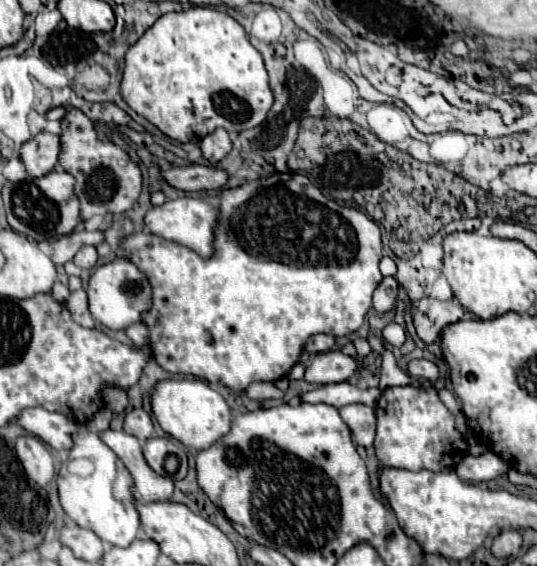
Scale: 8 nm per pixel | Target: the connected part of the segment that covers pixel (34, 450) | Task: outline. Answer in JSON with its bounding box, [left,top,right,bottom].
[17,435,55,487]

